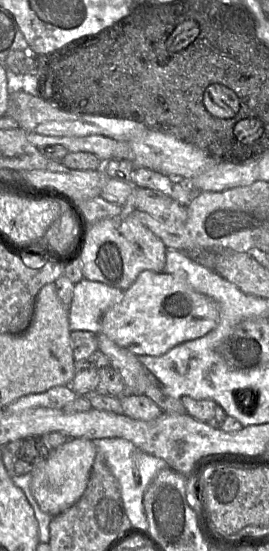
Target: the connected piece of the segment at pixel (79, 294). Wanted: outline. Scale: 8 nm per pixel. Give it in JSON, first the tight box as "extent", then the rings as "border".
{"extent":[69,278,124,333],"border":[[[85,278],[75,284],[69,308],[71,331],[101,333],[103,314],[123,299],[124,292],[121,289]]]}

